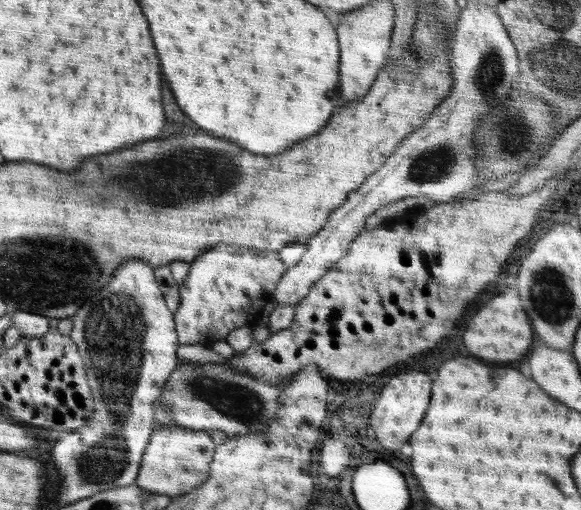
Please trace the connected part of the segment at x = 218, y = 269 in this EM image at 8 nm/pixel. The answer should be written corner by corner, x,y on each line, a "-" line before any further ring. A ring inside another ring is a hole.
221,243
195,257
190,262
187,278
179,286
180,303
177,312
173,314
178,342
211,347
215,342
225,341
236,328
253,327
259,322
264,306
274,296
275,287
285,271
278,251
257,251
254,248

